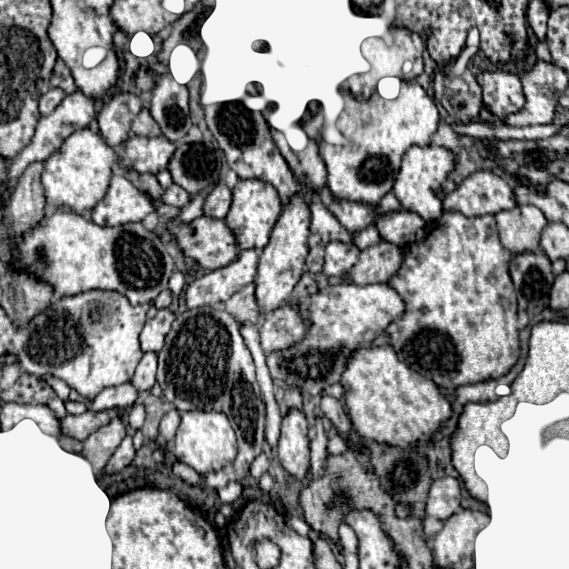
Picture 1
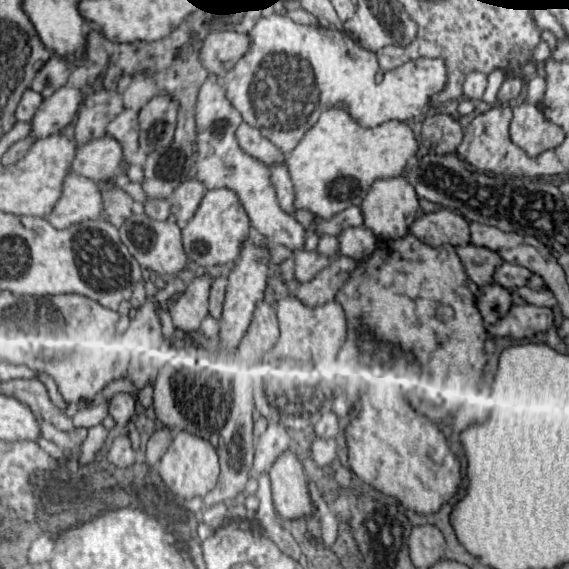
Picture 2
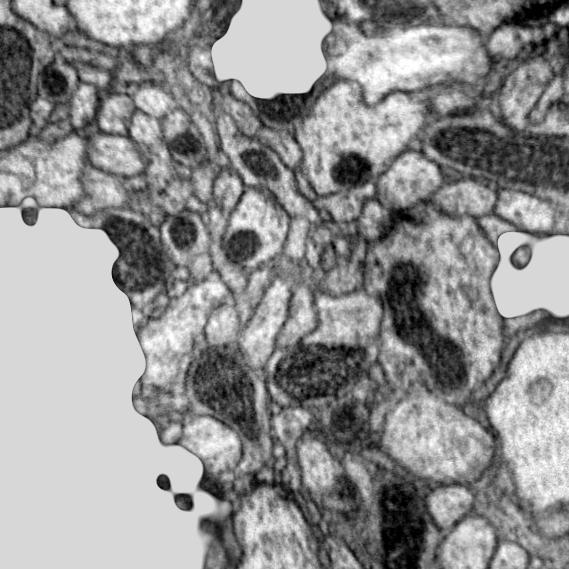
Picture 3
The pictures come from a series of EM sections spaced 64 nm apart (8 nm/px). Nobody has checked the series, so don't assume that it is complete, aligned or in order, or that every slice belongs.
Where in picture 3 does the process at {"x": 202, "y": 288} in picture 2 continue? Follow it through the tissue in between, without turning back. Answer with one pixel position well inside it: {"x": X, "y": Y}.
{"x": 222, "y": 329}

